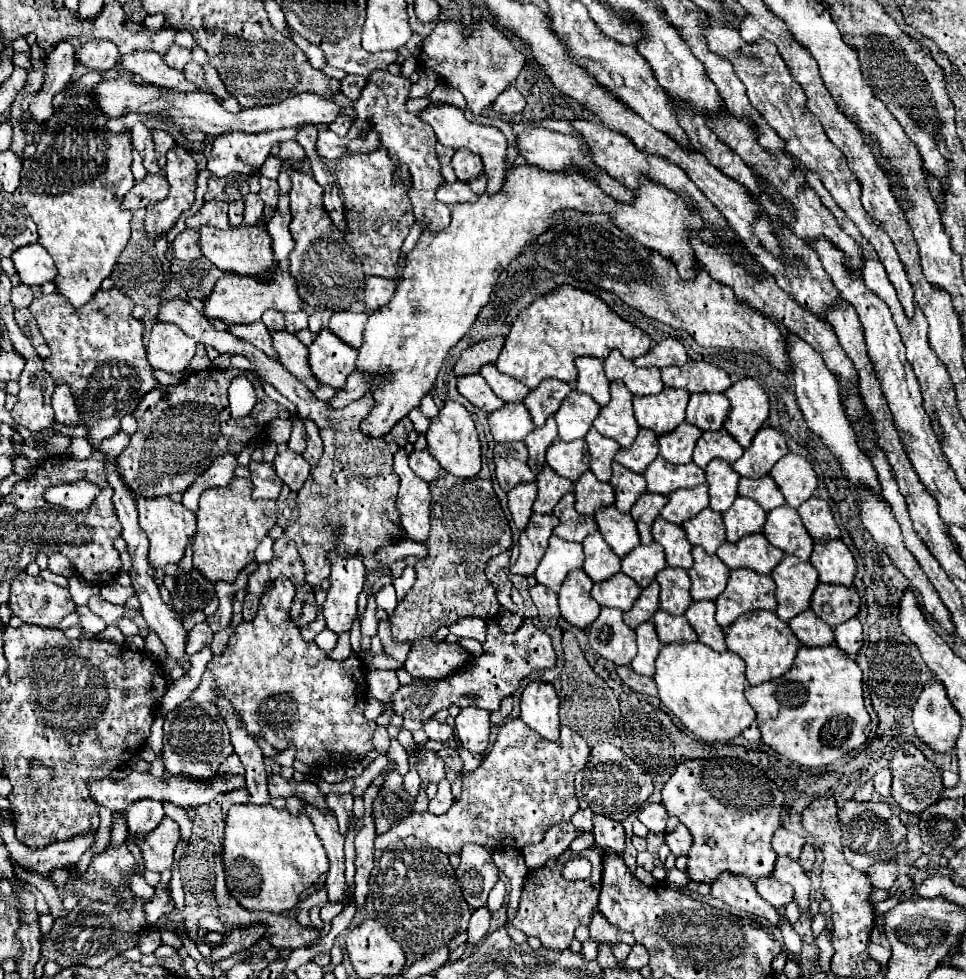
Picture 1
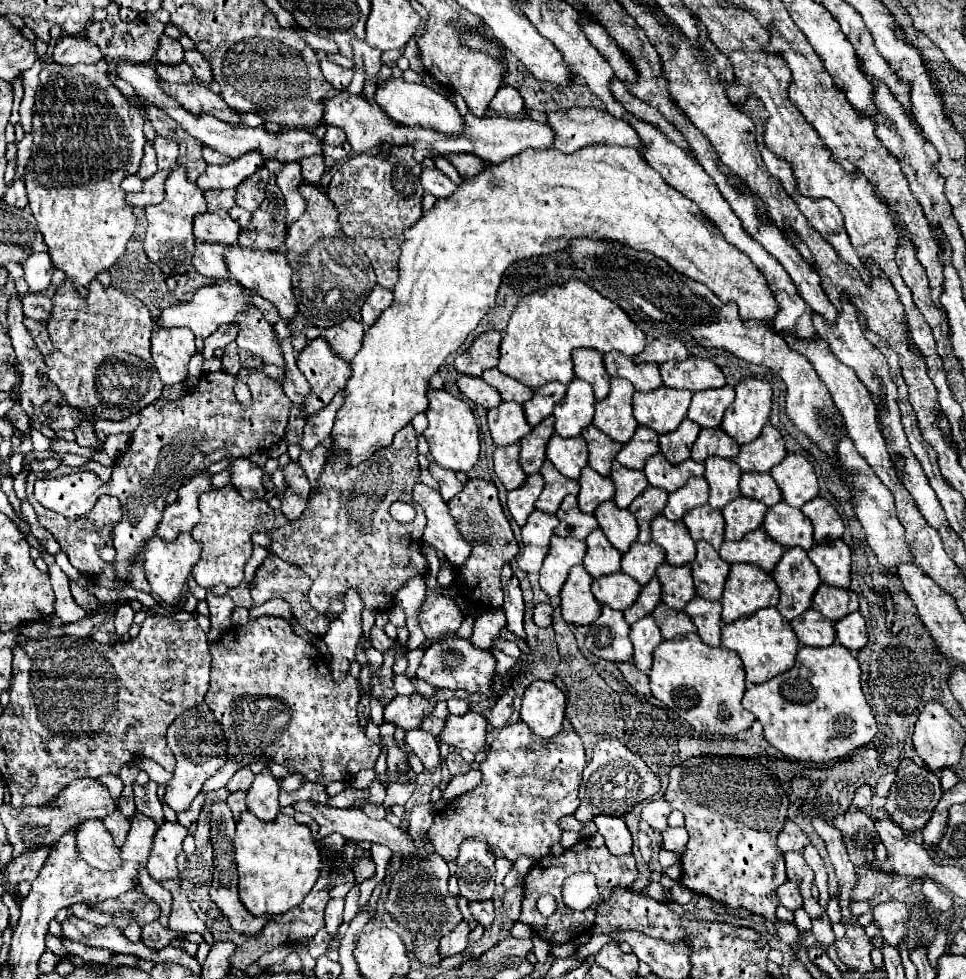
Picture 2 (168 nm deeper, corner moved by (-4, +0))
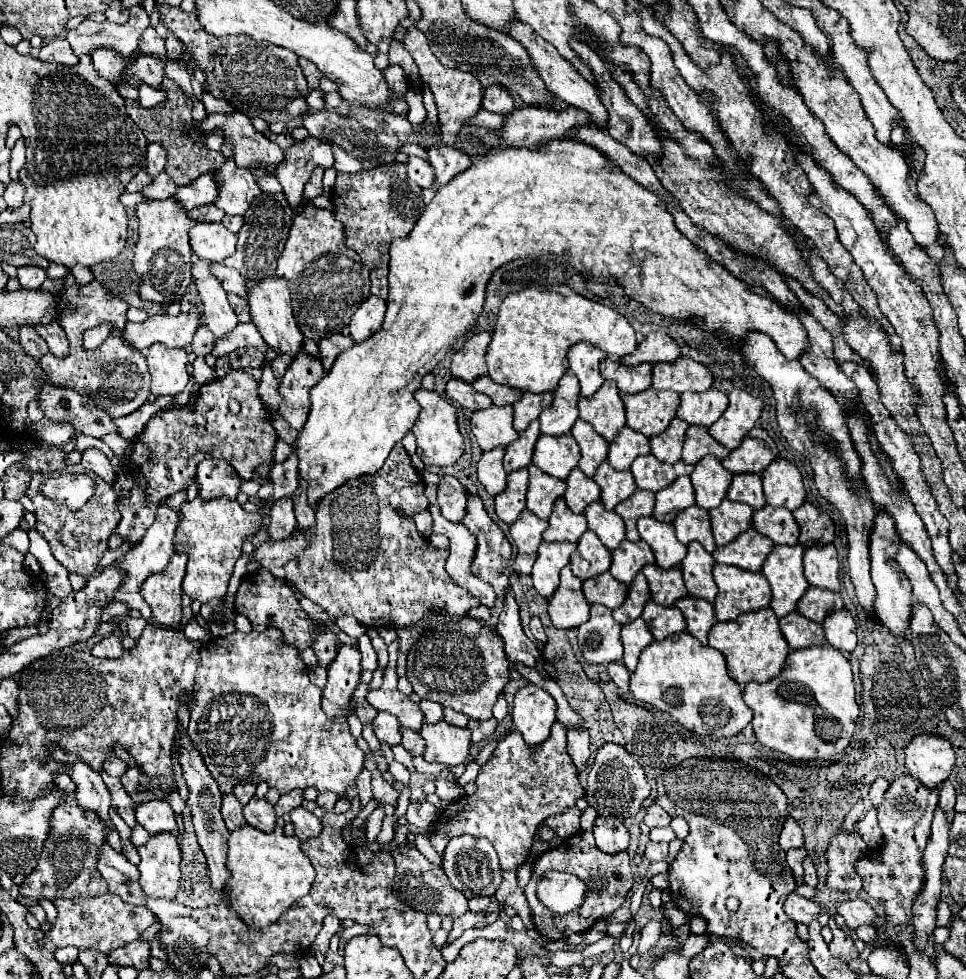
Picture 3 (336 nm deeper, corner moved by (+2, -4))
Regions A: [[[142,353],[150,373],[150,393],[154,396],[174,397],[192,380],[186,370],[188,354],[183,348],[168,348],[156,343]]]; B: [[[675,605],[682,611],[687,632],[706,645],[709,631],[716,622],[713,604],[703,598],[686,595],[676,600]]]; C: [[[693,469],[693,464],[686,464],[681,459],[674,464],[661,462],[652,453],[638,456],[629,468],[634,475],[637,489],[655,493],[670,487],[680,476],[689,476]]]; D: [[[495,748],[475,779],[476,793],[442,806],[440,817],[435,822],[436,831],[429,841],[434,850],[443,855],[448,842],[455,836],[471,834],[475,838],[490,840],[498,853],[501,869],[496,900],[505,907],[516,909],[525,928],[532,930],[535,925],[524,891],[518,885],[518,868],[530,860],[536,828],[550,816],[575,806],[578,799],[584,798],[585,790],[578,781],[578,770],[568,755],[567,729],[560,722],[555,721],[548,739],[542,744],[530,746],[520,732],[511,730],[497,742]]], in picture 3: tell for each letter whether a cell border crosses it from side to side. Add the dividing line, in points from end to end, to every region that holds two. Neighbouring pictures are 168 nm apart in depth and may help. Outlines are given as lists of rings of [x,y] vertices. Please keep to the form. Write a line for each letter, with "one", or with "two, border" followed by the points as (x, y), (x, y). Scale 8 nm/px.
A: one
B: one
C: one
D: one

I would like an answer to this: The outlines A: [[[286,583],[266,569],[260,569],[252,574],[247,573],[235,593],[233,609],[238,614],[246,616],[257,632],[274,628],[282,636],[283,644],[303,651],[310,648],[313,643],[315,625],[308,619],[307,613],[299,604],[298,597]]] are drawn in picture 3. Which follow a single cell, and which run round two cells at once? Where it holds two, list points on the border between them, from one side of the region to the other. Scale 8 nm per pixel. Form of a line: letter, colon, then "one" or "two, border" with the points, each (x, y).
A: one

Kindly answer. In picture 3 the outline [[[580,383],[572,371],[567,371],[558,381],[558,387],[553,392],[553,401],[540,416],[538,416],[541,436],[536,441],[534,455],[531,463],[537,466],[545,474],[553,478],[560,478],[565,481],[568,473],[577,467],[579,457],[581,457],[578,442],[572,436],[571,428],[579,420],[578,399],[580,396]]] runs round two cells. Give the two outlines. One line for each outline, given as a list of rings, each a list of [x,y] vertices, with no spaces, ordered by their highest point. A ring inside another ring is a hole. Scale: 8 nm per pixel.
[[[567,371],[558,381],[553,392],[553,401],[538,416],[541,434],[562,436],[571,433],[571,428],[579,420],[578,399],[580,383],[572,371]]]
[[[572,433],[562,436],[541,434],[536,441],[531,463],[545,474],[565,481],[568,473],[577,467],[579,457],[580,448]]]

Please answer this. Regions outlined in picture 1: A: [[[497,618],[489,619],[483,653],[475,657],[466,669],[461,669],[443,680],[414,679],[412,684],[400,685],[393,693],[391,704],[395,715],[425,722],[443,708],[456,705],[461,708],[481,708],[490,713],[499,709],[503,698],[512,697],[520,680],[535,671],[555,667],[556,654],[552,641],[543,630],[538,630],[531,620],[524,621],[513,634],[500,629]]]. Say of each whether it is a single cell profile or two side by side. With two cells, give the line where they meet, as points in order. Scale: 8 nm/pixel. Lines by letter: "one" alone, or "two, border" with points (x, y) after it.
A: one

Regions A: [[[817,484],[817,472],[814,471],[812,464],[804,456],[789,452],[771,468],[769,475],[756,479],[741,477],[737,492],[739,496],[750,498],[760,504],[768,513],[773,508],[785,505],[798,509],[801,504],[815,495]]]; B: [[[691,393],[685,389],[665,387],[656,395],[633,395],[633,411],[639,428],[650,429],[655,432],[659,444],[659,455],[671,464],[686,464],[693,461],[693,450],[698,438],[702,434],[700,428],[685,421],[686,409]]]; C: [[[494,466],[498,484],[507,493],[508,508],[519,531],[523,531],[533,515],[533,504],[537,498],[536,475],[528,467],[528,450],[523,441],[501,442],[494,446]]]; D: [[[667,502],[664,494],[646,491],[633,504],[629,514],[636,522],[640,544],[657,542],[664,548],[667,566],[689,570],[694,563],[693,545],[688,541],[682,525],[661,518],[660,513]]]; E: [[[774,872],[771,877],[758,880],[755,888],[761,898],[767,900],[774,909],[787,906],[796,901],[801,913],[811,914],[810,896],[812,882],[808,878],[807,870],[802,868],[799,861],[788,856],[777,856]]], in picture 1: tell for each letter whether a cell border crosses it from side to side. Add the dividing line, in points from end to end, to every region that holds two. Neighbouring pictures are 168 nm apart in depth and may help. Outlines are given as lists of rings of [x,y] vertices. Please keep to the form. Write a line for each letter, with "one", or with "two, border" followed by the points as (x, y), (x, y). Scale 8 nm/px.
A: two, border (768, 475), (776, 484), (786, 504)
B: two, border (685, 421), (679, 423), (671, 431), (657, 436)
C: two, border (534, 481), (519, 483), (507, 493)
D: two, border (659, 516), (653, 520), (650, 528), (651, 536), (655, 541)
E: two, border (771, 877), (787, 882), (792, 887), (795, 900)

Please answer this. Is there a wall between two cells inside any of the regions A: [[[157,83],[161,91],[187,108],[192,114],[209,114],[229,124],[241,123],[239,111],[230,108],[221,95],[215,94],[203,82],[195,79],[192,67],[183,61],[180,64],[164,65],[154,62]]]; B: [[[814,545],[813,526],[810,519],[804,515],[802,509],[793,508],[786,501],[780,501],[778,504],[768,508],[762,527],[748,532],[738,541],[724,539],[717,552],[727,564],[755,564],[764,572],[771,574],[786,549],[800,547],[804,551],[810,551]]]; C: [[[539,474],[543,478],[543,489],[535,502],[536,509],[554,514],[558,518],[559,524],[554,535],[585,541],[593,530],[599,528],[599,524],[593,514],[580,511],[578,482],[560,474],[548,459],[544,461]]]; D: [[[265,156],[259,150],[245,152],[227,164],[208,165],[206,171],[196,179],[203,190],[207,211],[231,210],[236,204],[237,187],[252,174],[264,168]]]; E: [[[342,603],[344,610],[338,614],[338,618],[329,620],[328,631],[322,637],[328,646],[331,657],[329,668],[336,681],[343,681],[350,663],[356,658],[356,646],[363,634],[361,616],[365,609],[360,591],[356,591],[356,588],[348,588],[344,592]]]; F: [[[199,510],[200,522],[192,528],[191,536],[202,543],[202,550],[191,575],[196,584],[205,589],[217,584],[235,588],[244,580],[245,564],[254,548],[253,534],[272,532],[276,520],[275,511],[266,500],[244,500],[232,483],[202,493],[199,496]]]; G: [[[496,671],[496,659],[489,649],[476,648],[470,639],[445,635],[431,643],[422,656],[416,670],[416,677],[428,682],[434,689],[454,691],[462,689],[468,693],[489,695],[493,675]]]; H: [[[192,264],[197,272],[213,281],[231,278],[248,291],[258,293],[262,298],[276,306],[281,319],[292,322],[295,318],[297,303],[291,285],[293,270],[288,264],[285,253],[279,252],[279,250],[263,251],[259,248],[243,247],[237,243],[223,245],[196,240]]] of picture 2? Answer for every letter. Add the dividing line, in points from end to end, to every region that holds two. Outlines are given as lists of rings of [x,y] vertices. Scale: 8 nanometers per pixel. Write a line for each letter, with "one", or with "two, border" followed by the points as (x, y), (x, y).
A: two, border (157, 75), (159, 74), (164, 79), (176, 83), (188, 83), (195, 80)
B: two, border (762, 526), (776, 542), (786, 548)
C: two, border (576, 496), (568, 494), (559, 503), (555, 515)
D: two, border (236, 189), (231, 187), (206, 189), (203, 191)
E: one
F: one
G: one
H: two, border (225, 245), (223, 261), (230, 277)

